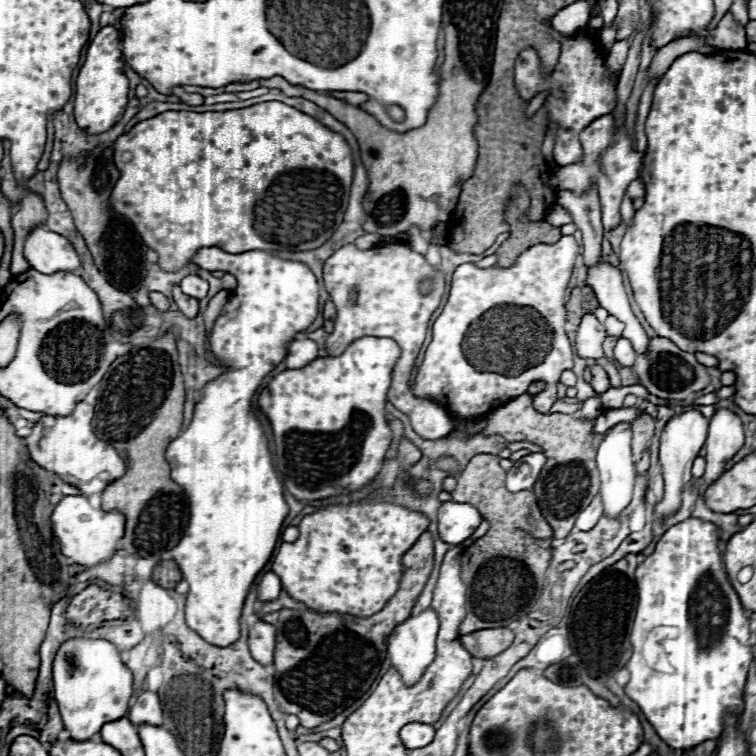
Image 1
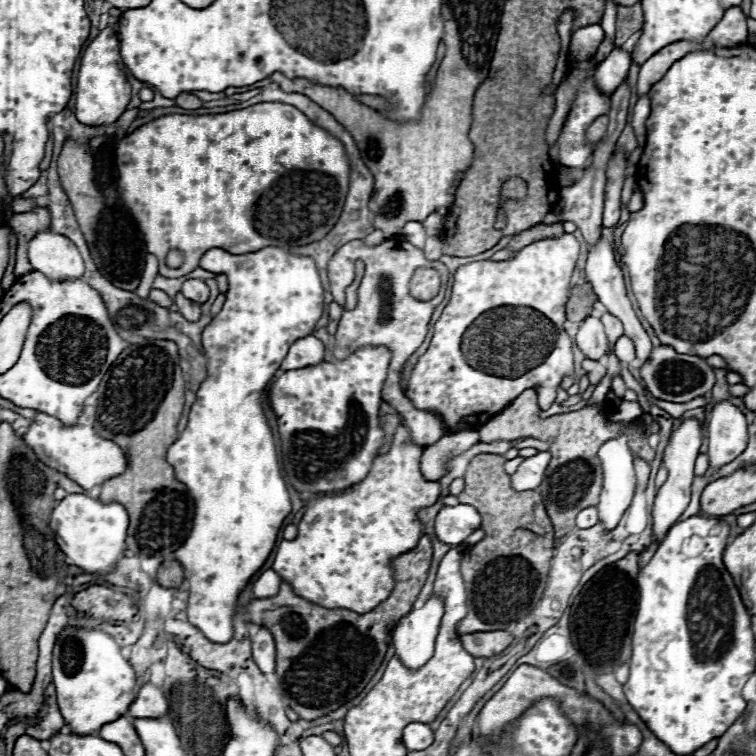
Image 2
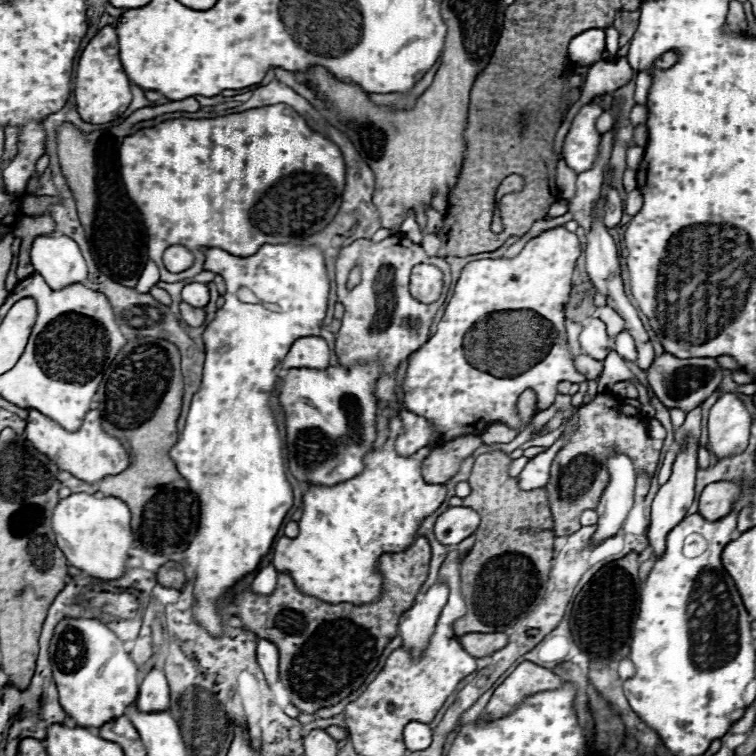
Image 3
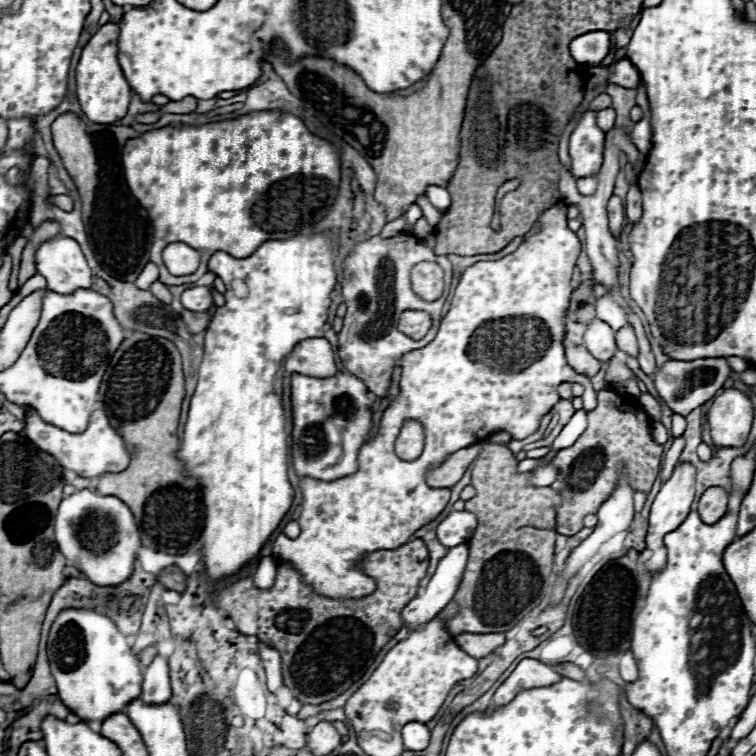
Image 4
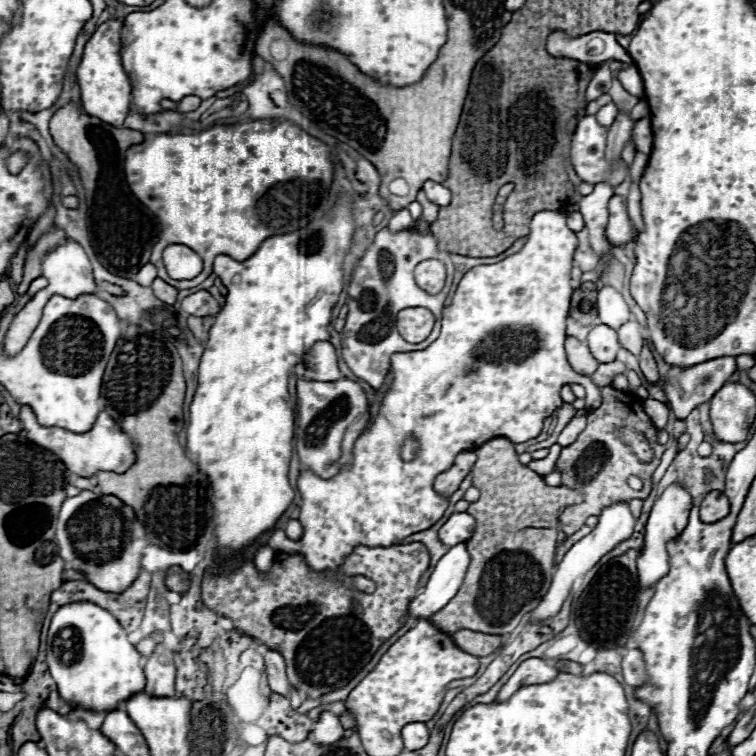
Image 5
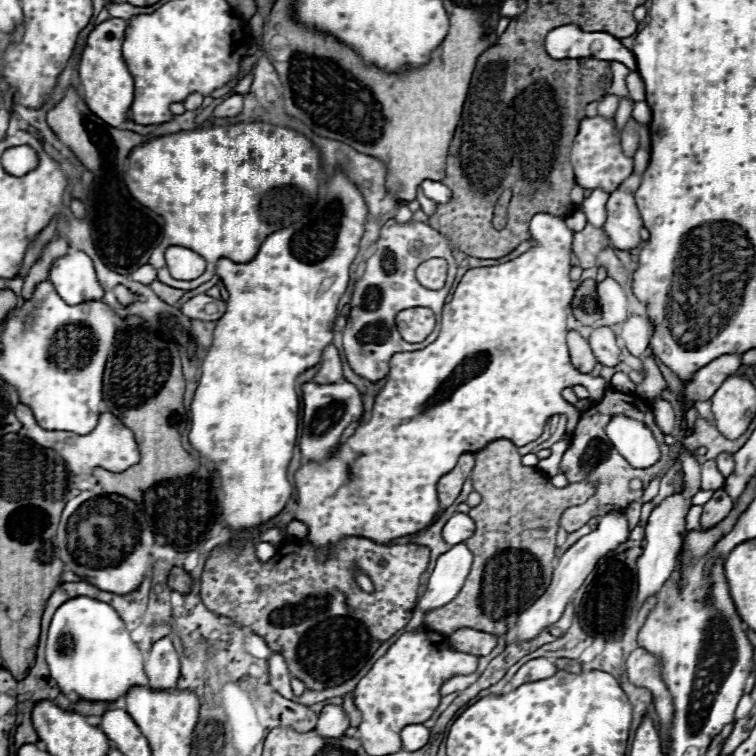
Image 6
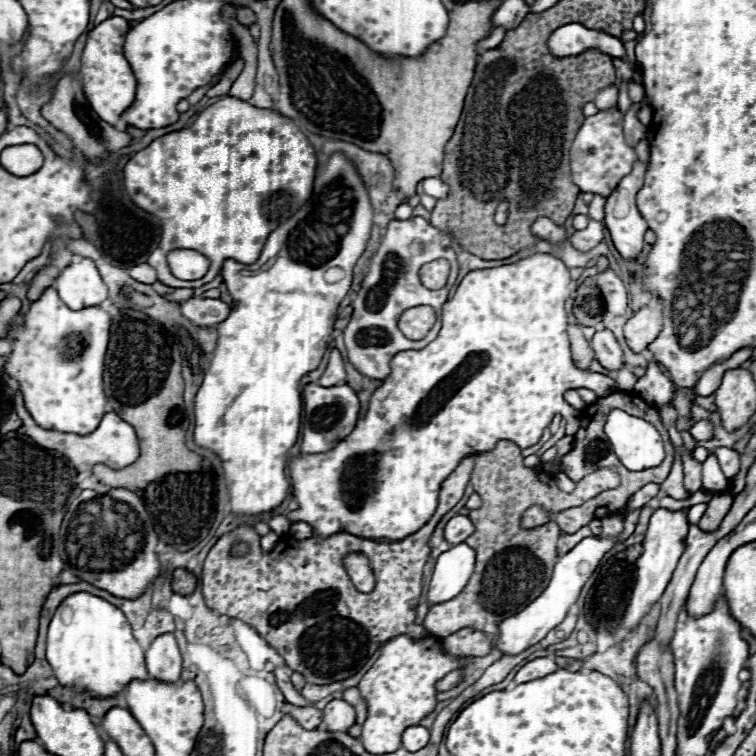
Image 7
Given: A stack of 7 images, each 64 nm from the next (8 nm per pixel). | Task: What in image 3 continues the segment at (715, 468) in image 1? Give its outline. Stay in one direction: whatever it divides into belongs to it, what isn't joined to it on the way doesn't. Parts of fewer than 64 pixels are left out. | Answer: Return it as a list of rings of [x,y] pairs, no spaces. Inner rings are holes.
[[[724,394],[710,408],[708,438],[716,460],[736,456],[746,450],[750,434],[750,414],[738,400],[738,394]]]

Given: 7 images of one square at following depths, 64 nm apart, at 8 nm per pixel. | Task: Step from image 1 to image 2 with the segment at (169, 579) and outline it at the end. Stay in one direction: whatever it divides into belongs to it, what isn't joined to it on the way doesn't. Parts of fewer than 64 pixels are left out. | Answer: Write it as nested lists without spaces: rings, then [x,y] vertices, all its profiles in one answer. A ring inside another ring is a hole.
[[[166,560],[162,562],[162,566],[158,568],[156,574],[156,582],[164,588],[178,588],[184,580],[184,568],[180,566],[180,562],[176,560]]]

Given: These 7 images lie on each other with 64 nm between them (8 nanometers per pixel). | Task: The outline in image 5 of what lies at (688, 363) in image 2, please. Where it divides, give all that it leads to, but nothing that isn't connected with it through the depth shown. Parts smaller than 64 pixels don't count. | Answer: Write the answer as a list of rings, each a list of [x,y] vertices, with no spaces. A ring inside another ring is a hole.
[[[724,356],[724,358],[714,358],[714,360],[706,360],[688,368],[680,368],[680,366],[670,366],[666,378],[660,378],[660,388],[664,390],[666,398],[668,398],[668,406],[670,410],[676,414],[676,418],[686,418],[696,406],[712,400],[712,396],[728,382],[728,378],[736,372],[736,362],[734,356]]]

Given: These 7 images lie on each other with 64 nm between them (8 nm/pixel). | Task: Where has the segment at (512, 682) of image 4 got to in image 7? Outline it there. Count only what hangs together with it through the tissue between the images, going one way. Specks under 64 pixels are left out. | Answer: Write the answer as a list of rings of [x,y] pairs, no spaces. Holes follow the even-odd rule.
[[[536,658],[536,660],[524,664],[524,666],[518,670],[518,674],[514,676],[514,684],[524,684],[524,682],[528,682],[528,680],[544,678],[544,676],[556,672],[556,670],[558,670],[558,666],[556,666],[556,662],[554,662],[552,658]]]

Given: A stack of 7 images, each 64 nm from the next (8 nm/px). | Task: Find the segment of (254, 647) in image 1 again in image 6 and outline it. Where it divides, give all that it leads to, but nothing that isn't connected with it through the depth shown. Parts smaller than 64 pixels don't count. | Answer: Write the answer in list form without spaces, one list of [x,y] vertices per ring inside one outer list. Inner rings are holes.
[[[280,654],[270,656],[268,668],[270,668],[270,686],[272,686],[278,694],[282,694],[284,698],[292,700],[294,696],[292,696],[292,688],[290,688],[290,674],[288,674],[288,670],[286,670],[284,658],[282,658]]]

